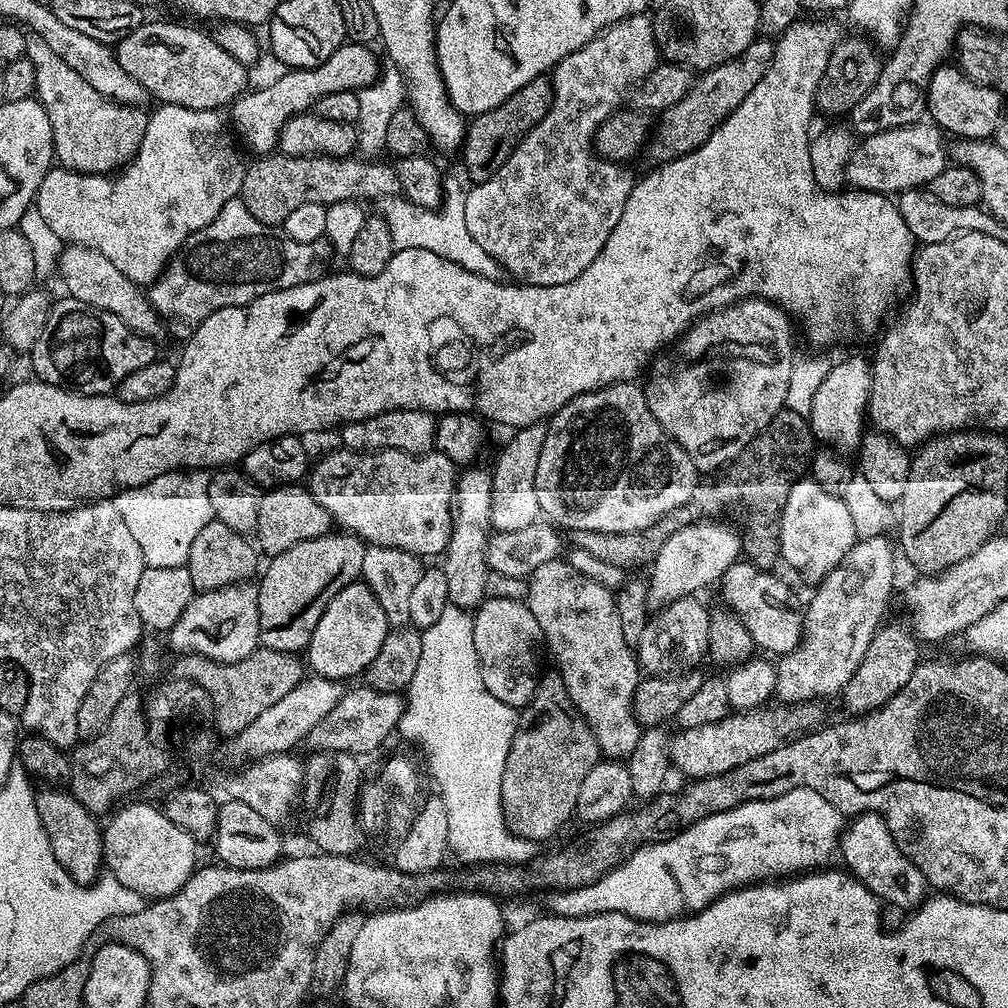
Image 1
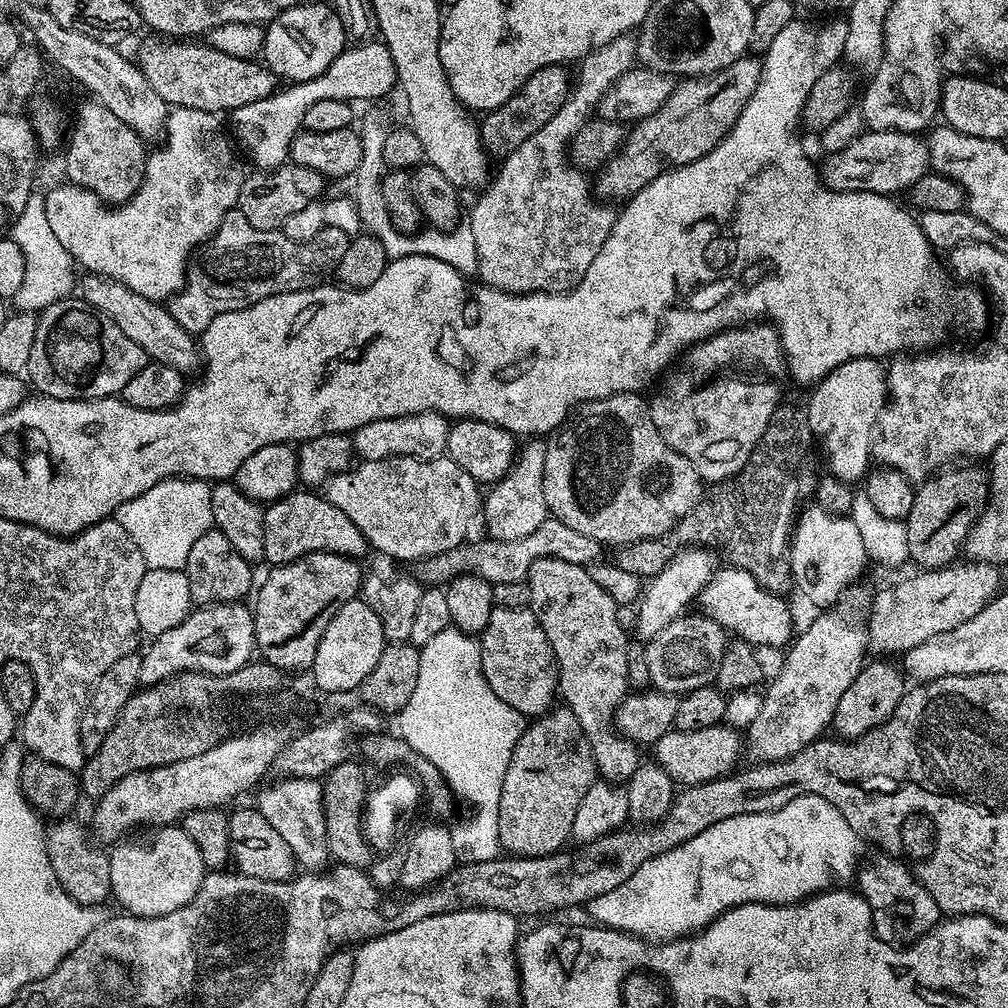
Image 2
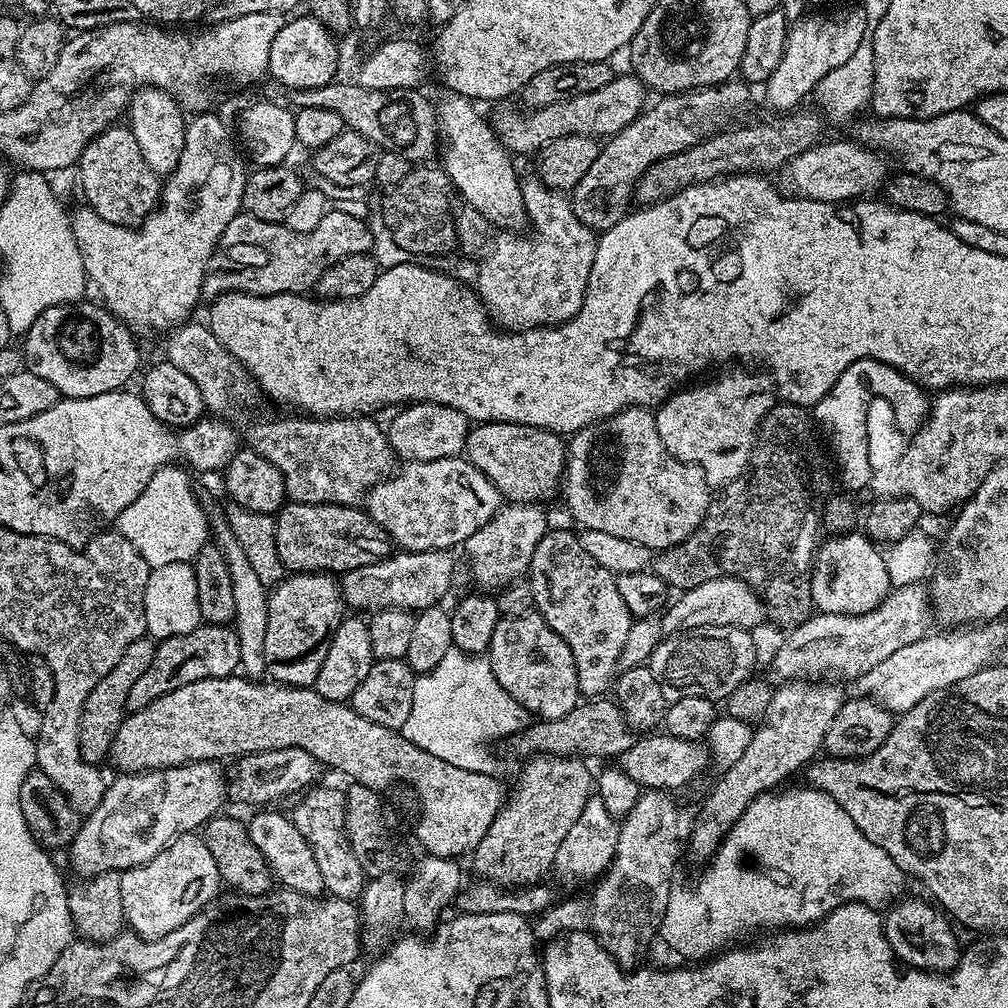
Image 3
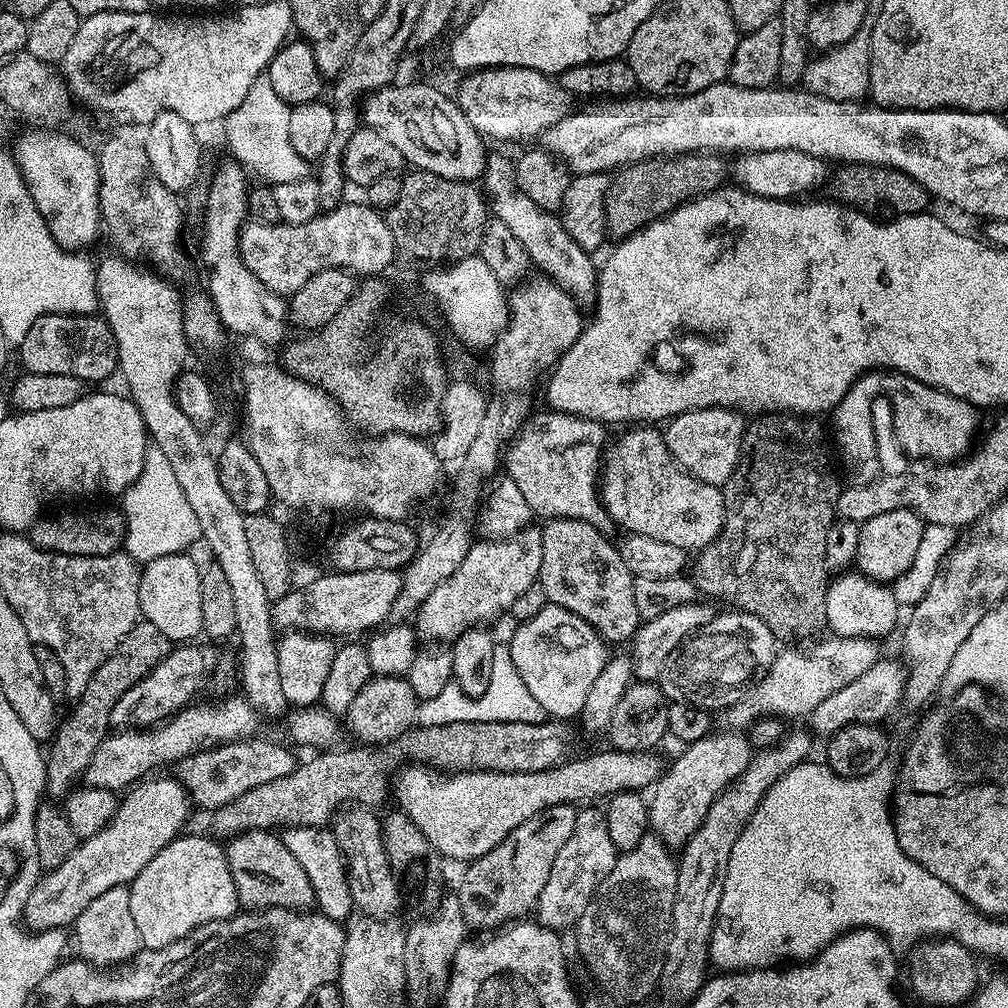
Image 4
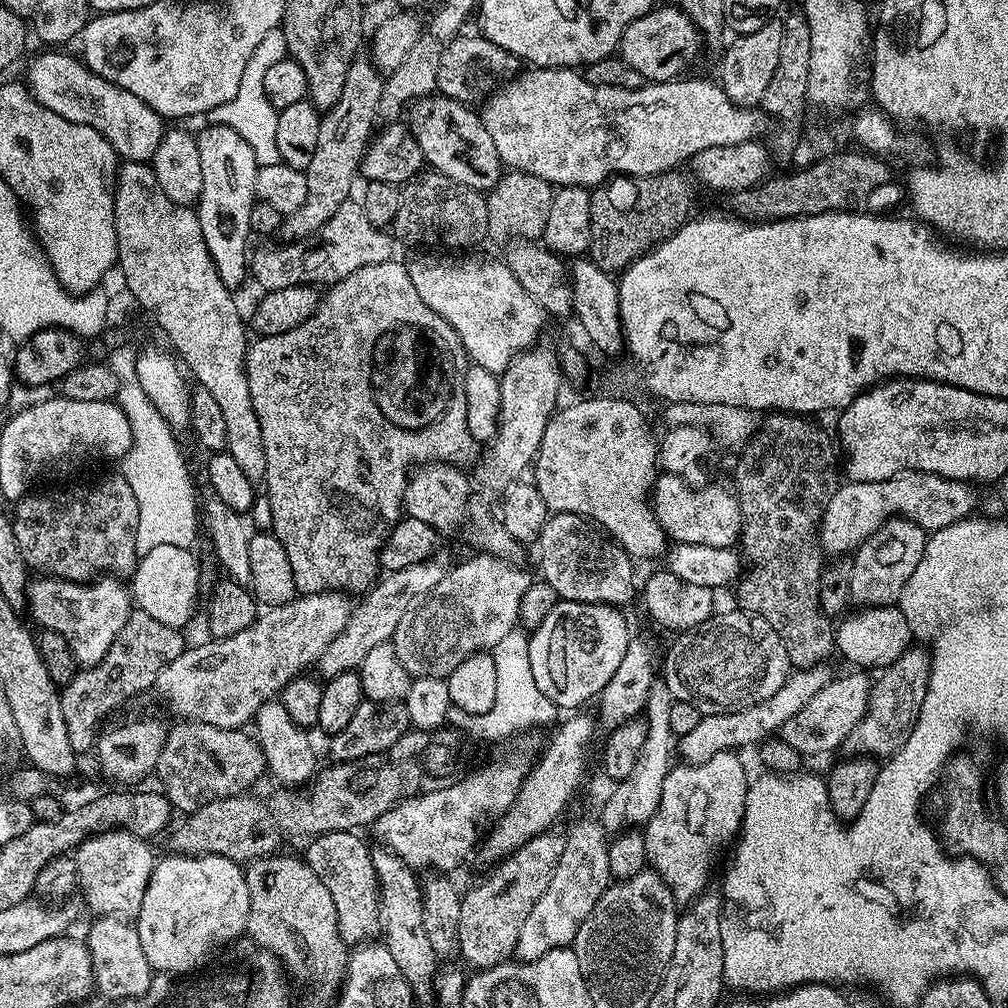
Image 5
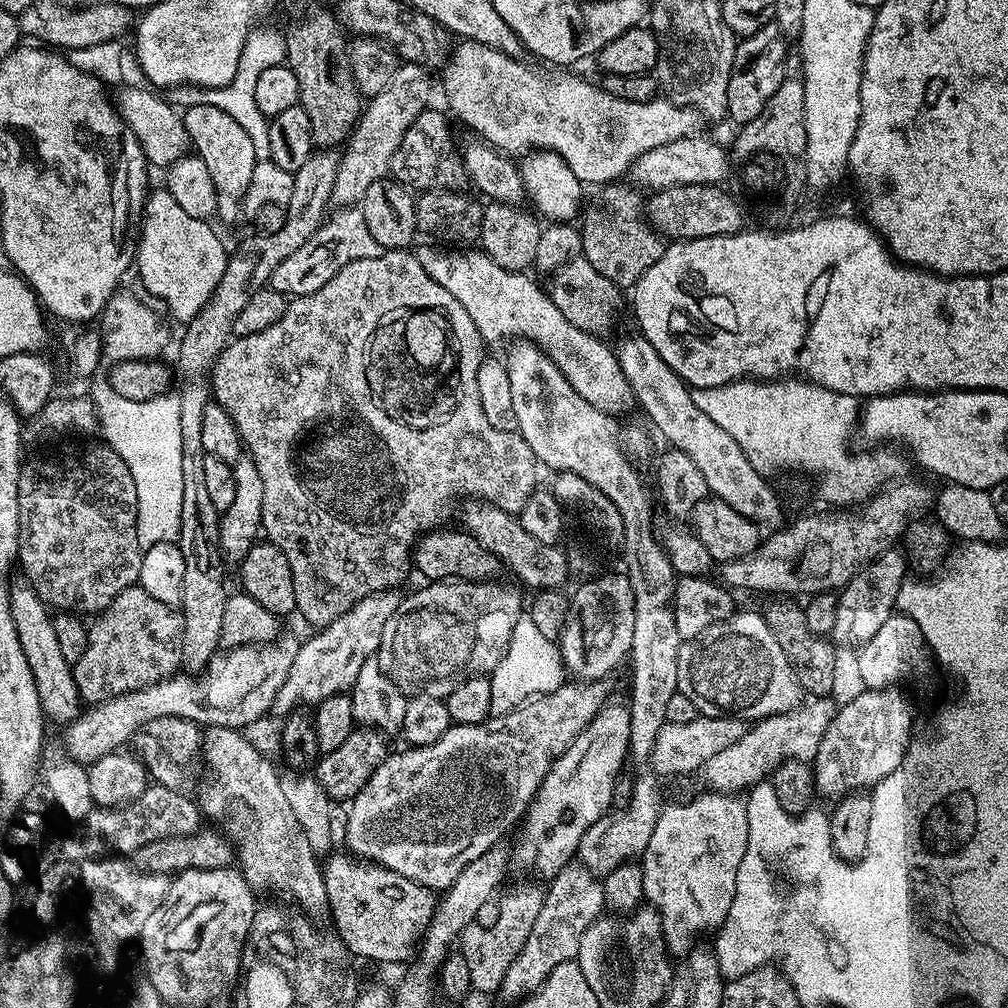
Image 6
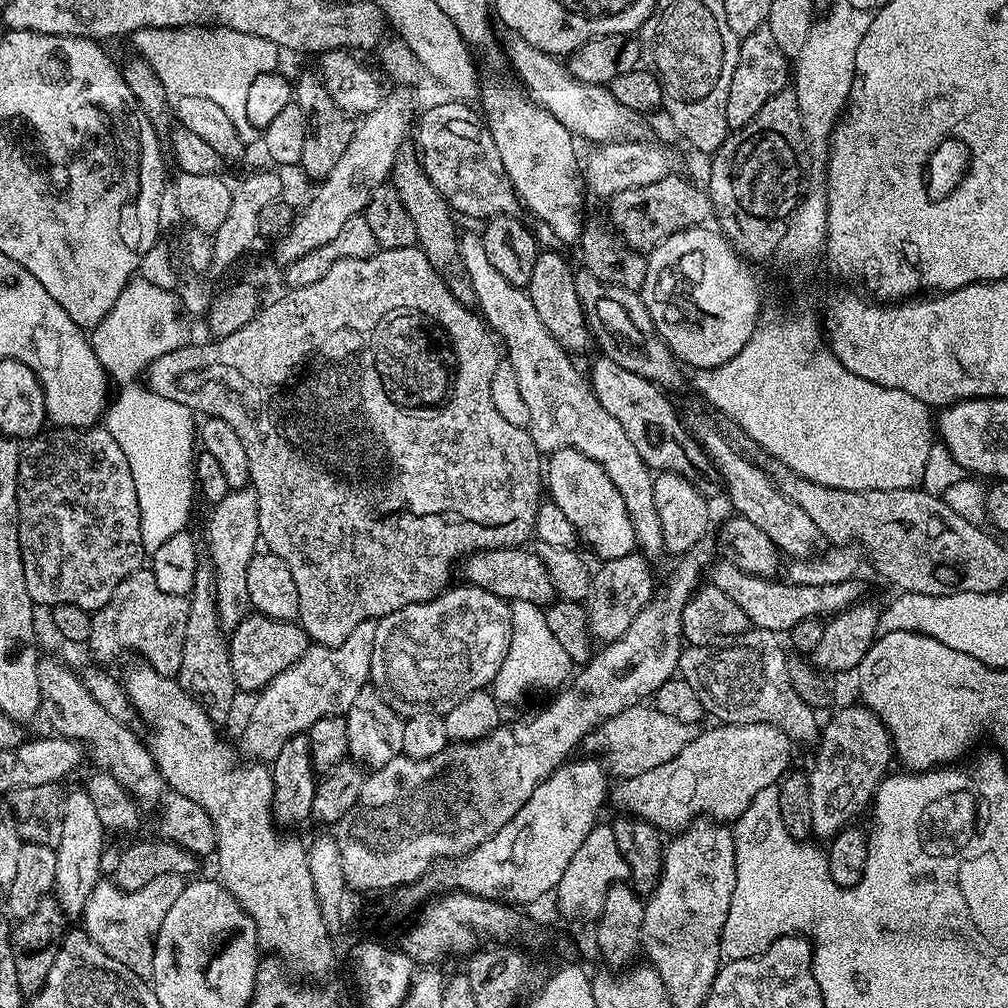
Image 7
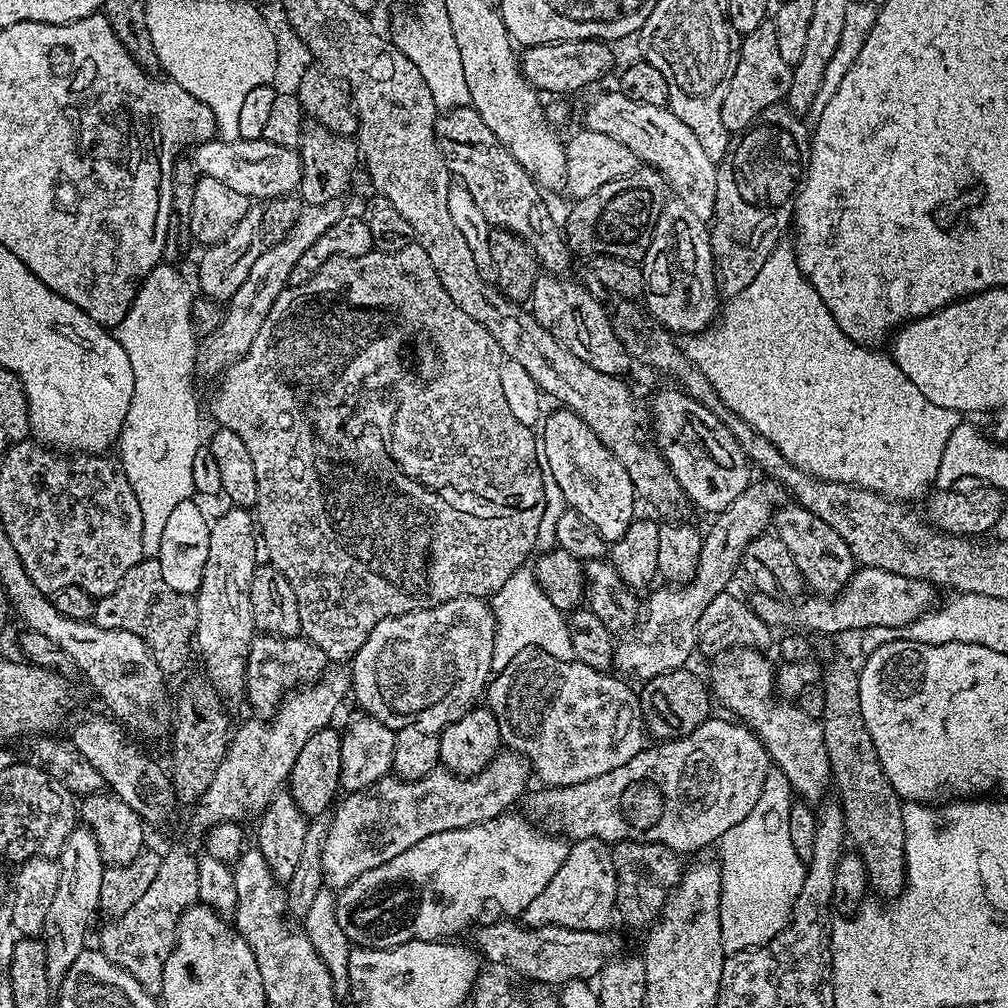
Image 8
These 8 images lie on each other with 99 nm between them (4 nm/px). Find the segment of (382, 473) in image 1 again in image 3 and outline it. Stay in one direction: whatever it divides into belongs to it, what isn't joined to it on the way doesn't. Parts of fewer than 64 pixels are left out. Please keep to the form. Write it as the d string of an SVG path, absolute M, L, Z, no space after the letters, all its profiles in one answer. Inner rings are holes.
M451 456L414 460L403 467L371 488L366 497L369 518L386 530L388 539L397 549L406 552L455 549L463 545L470 534L486 526L486 522L490 522L493 514L502 507L499 489L468 459Z

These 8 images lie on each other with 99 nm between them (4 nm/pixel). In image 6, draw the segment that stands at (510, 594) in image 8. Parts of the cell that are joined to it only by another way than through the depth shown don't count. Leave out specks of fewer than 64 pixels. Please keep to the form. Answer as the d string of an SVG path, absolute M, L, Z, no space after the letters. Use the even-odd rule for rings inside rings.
M524 614L514 626L514 634L502 662L490 673L492 685L490 686L490 706L492 716L504 716L508 712L513 712L520 705L529 703L533 698L539 698L558 690L560 685L565 683L566 671L561 661L560 649L556 640L546 638L546 634L541 634L538 626L534 626L531 615Z

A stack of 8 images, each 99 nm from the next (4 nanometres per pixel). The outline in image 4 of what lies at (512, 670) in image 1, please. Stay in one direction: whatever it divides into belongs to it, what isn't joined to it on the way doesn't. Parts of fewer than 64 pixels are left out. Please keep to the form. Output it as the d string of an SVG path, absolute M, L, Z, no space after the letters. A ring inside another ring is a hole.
M549 603L534 618L521 621L516 628L508 647L526 690L537 699L545 715L559 720L577 717L586 694L610 659L603 637L580 615Z

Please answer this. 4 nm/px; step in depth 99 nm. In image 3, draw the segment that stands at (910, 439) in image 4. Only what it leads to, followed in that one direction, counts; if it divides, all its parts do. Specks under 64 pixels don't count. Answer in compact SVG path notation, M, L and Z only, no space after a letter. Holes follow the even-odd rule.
M859 360L850 366L834 382L834 386L826 392L814 405L812 414L817 423L827 426L832 448L834 450L834 466L838 482L848 492L863 491L871 478L870 460L868 458L868 442L866 438L866 415L869 404L879 398L887 403L894 417L895 427L900 427L907 434L915 434L926 423L926 413L930 400L925 389L910 376L902 375L897 368L883 364L877 360Z

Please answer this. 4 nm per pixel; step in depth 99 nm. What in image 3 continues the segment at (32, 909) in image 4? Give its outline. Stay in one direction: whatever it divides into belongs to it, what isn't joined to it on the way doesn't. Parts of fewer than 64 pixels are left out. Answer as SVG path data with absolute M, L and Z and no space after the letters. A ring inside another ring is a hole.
M192 761L189 764L183 764L178 767L166 767L156 768L154 771L135 772L135 773L123 773L117 775L116 780L112 781L105 787L103 798L99 800L98 806L94 808L92 812L85 815L85 818L80 823L78 834L75 835L68 847L69 854L73 868L76 870L77 877L87 878L100 873L112 872L112 871L124 871L130 868L137 868L139 865L144 865L146 862L154 858L161 852L166 845L171 844L179 836L189 835L194 831L197 831L204 824L208 823L213 816L217 815L221 811L222 800L226 798L226 778L223 778L219 768L213 761Z

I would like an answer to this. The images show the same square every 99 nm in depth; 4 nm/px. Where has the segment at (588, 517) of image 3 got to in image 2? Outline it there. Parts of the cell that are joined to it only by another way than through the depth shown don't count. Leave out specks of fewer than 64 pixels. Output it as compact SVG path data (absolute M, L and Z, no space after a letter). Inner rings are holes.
M619 392L601 400L587 400L584 404L577 404L572 415L555 432L551 433L550 439L547 441L548 449L546 450L542 490L546 494L546 506L551 519L566 522L566 526L578 530L578 534L586 534L586 538L594 538L601 546L608 546L608 544L614 544L613 546L628 545L642 539L653 539L670 531L699 502L702 495L700 475L697 474L694 466L685 456L678 454L678 450L670 447L666 438L662 438L662 434L658 434L658 426L654 426L654 418L650 418L649 401L643 400L644 398L638 392Z

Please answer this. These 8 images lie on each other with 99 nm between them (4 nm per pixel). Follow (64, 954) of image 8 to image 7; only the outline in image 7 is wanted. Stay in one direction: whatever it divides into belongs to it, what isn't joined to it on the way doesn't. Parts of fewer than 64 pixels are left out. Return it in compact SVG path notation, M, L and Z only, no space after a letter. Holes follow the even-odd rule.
M86 790L68 792L64 797L64 805L62 806L61 841L55 847L57 854L57 876L54 887L54 899L65 917L83 917L86 902L90 898L94 886L99 884L102 879L100 863L104 860L104 836L106 837L106 829L102 826L102 821L98 819L98 813L94 807L93 800L90 799L90 794Z

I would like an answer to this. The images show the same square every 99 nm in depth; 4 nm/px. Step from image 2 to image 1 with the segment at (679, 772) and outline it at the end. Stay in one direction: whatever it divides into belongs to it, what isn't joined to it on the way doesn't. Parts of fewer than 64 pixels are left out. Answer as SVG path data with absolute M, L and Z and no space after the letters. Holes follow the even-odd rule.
M781 703L759 708L746 708L733 711L722 722L710 722L706 726L680 728L672 736L672 763L675 771L692 780L705 780L711 776L721 776L742 762L762 758L770 750L778 750L789 740L807 734L821 727L824 712L819 703Z

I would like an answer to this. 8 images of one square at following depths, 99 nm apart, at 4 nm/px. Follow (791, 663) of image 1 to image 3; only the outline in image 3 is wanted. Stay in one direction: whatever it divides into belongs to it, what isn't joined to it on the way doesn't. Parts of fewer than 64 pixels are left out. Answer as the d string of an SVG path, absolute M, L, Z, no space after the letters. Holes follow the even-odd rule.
M787 681L773 691L766 714L753 729L745 753L734 765L723 769L700 808L690 840L686 842L687 853L689 850L692 859L702 863L709 861L750 802L783 785L780 783L790 774L807 767L821 753L830 722L844 701L844 694L832 684L835 683Z

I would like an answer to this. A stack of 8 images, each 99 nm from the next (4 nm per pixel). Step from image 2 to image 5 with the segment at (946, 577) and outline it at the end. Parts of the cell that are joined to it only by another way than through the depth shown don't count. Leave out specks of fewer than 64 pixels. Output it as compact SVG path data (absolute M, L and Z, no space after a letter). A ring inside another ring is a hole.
M827 663L816 664L812 668L796 670L789 675L788 681L779 688L773 696L758 702L749 708L740 708L736 712L717 712L715 714L701 715L698 726L690 730L690 734L679 737L678 756L685 764L697 764L706 762L706 758L714 758L714 754L723 752L736 752L744 748L747 744L753 746L769 739L773 734L779 733L780 727L783 726L822 686L826 686L834 678L834 672L828 669Z

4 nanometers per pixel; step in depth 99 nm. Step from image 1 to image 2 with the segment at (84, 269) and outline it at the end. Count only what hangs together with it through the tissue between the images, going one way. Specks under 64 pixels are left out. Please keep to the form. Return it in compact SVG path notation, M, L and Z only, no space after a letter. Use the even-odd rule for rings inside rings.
M88 274L85 277L85 280L83 277L78 284L78 292L82 299L99 312L106 313L114 322L118 322L118 330L122 330L126 338L138 342L138 346L142 346L149 361L174 366L174 370L185 374L191 374L192 371L195 373L201 367L202 353L197 337L191 332L182 330L182 326L168 313L163 303L142 298L142 294L134 294L130 286L109 276Z

